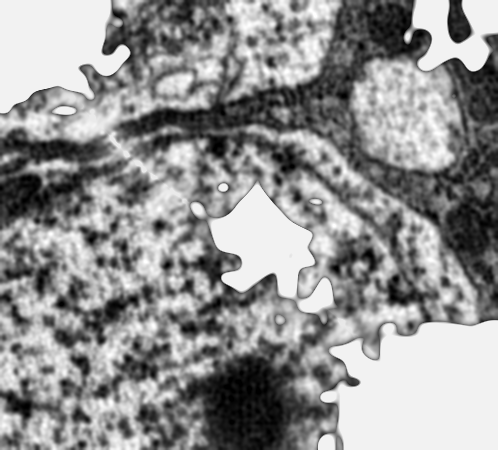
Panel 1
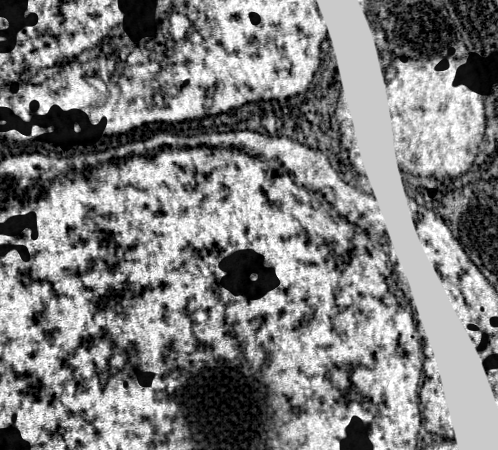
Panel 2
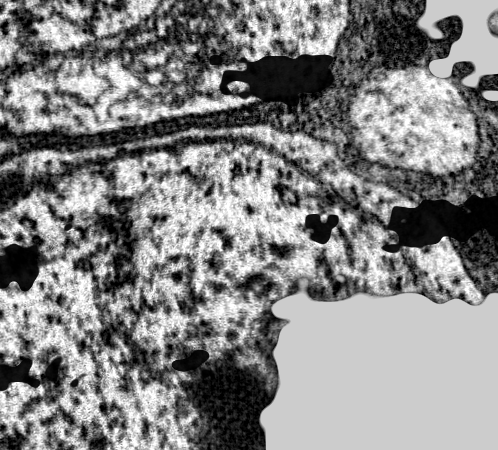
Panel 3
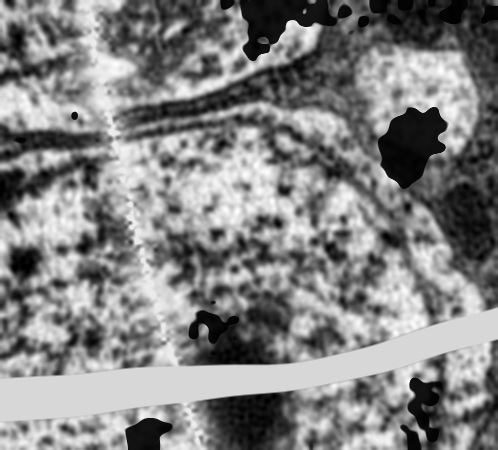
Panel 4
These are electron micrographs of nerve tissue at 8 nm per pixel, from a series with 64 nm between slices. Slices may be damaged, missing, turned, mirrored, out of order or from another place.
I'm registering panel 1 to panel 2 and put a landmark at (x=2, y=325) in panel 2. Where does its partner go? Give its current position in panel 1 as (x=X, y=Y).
(x=23, y=326)

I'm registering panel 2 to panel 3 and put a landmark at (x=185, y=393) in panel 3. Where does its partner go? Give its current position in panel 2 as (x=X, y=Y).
(x=172, y=399)

